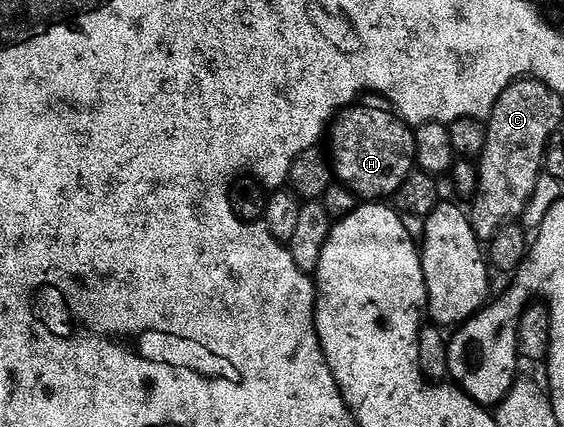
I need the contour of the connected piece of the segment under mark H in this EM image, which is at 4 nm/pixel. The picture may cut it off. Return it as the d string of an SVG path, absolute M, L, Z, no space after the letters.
M350 107L337 114L327 133L327 156L333 167L333 176L358 198L369 203L381 203L392 198L403 187L407 175L414 172L417 159L417 138L414 130L401 120L396 112L385 109L357 109Z

